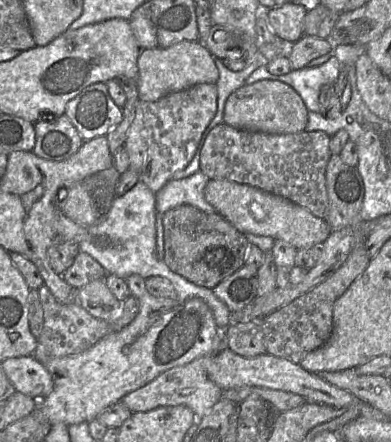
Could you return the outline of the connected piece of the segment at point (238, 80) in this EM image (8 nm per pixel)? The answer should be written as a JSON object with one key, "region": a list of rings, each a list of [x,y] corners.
{"region":[[[258,50],[250,63],[242,71],[231,71],[223,64],[222,60],[219,58],[214,58],[216,67],[219,71],[219,77],[216,82],[217,86],[217,112],[211,122],[209,123],[207,129],[202,135],[202,142],[205,139],[207,133],[215,126],[220,124],[223,119],[224,106],[226,99],[237,89],[245,85],[247,78],[259,67],[267,66],[270,62],[265,56],[263,56]]]}

